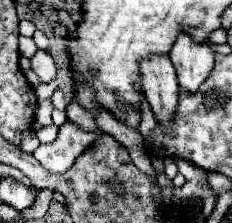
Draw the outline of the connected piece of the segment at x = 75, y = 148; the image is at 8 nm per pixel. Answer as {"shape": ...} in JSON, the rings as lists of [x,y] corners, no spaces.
{"shape":[[[66,122],[52,144],[38,146],[34,158],[52,174],[64,174],[74,160],[100,136],[100,132],[84,132],[72,122]]]}

